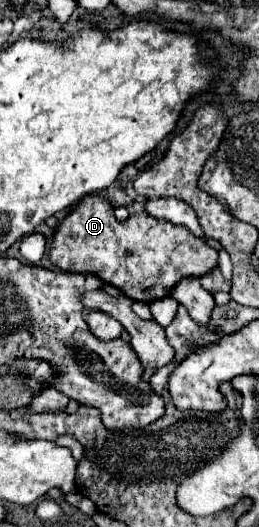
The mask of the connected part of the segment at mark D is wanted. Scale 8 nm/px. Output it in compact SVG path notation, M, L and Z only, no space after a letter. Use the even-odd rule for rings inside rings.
M100 194L84 196L68 212L68 216L62 220L62 224L54 232L52 246L48 250L48 258L50 258L50 262L54 266L58 266L64 272L94 274L100 280L104 280L106 284L122 290L124 296L128 296L130 300L138 300L138 302L146 302L146 304L154 302L154 298L160 300L160 298L170 296L172 288L180 280L184 280L184 278L200 278L200 276L208 274L210 270L214 270L218 266L218 250L214 250L204 240L200 240L194 234L190 234L190 230L186 230L184 226L172 224L168 220L152 218L146 212L136 212L128 220L120 222L114 216L112 204Z

